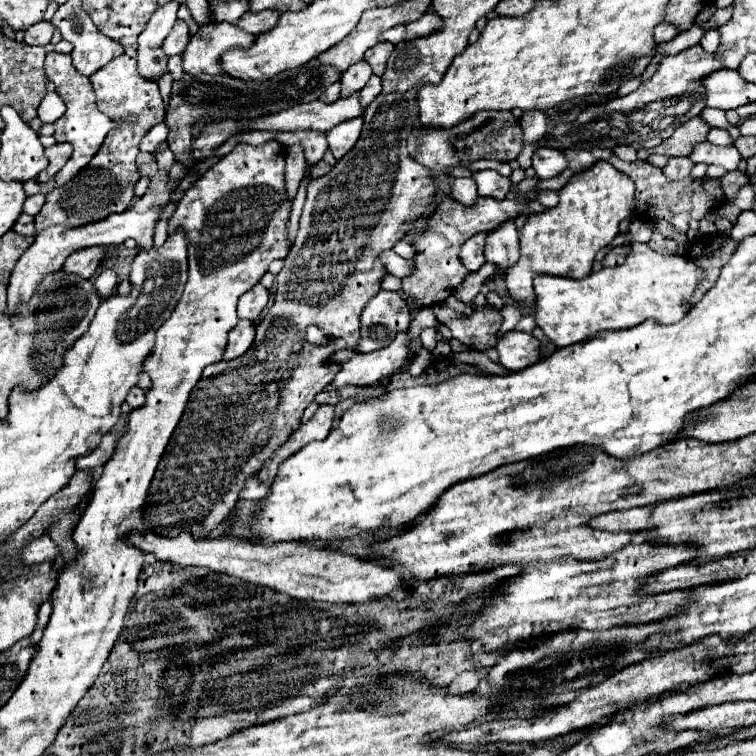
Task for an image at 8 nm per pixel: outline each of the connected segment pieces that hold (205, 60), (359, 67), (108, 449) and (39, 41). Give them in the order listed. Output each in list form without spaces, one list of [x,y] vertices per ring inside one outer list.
[[[205,24],[191,36],[183,52],[183,72],[187,74],[221,74],[221,54],[233,46],[251,46],[251,34],[233,24]]]
[[[363,60],[349,66],[341,76],[341,96],[351,96],[353,92],[359,92],[367,84],[371,74],[373,72],[371,72],[369,64]]]
[[[125,428],[105,434],[103,440],[101,440],[101,444],[99,444],[91,454],[87,454],[87,456],[83,456],[83,458],[77,460],[77,470],[91,470],[91,468],[103,466],[103,464],[109,460],[109,456],[113,456],[113,452],[115,452],[115,448],[117,448],[117,440],[119,440],[123,434],[125,434]]]
[[[37,22],[33,26],[29,26],[25,30],[25,42],[29,46],[45,46],[51,42],[51,36],[53,36],[53,24],[51,22]]]

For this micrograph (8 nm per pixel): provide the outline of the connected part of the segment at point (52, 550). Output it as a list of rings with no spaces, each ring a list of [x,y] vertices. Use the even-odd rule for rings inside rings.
[[[43,536],[39,540],[33,540],[27,548],[23,548],[23,562],[27,566],[31,566],[31,564],[37,564],[37,562],[55,560],[57,554],[59,554],[57,544],[49,536]]]

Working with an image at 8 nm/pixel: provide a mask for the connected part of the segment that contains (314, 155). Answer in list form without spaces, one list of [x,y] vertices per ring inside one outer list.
[[[305,130],[305,132],[279,132],[275,138],[275,142],[279,142],[281,146],[289,148],[293,144],[301,144],[305,148],[305,160],[307,160],[307,170],[311,170],[311,166],[315,166],[325,150],[327,150],[327,140],[323,132],[315,132],[315,130]]]

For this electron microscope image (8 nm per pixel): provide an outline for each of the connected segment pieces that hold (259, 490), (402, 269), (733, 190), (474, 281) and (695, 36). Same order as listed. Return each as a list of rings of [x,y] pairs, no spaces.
[[[258,474],[247,479],[245,488],[239,494],[240,499],[258,501],[264,498],[268,492],[265,483],[259,481]]]
[[[393,250],[381,252],[381,262],[385,264],[387,272],[397,278],[405,278],[405,276],[413,274],[413,260],[405,260],[399,254],[395,254]]]
[[[735,170],[735,172],[725,174],[725,176],[721,178],[721,182],[723,182],[723,190],[725,190],[727,200],[733,200],[733,198],[735,198],[735,194],[739,192],[739,188],[741,188],[741,186],[745,186],[745,184],[749,184],[749,178],[747,178],[747,174],[743,174],[743,172]]]
[[[483,264],[479,272],[469,274],[469,276],[463,280],[463,284],[461,284],[459,288],[455,288],[455,290],[453,290],[453,296],[455,296],[457,300],[465,302],[465,304],[471,304],[471,302],[473,302],[473,298],[479,294],[479,290],[481,290],[481,286],[483,286],[483,282],[485,282],[487,278],[491,278],[495,272],[497,272],[497,270],[495,270],[495,266],[493,266],[493,264]]]
[[[694,24],[688,31],[678,34],[669,42],[662,42],[657,45],[655,52],[663,52],[666,55],[676,55],[683,50],[698,44],[705,34],[705,31]]]

